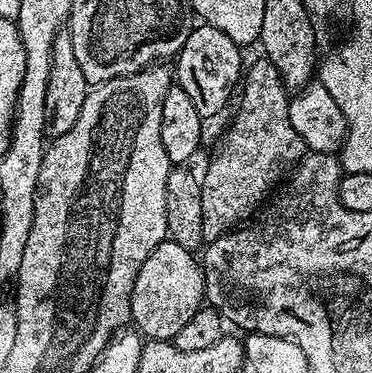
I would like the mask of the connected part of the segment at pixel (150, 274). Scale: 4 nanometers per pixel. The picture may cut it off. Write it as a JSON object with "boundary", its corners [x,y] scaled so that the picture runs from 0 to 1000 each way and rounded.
{"boundary":[[[444,643],[392,686],[392,708],[382,708],[371,751],[360,751],[349,863],[390,909],[460,912],[551,810],[548,729],[530,684],[489,665],[489,654]]]}

